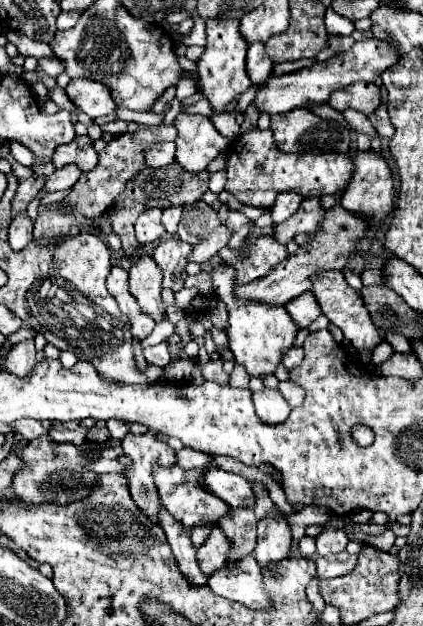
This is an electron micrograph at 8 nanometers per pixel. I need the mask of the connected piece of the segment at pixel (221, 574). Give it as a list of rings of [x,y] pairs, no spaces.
[[[243,557],[235,567],[221,567],[211,573],[207,579],[207,587],[229,601],[237,601],[247,605],[249,609],[269,609],[269,597],[263,589],[261,567],[255,557]]]

